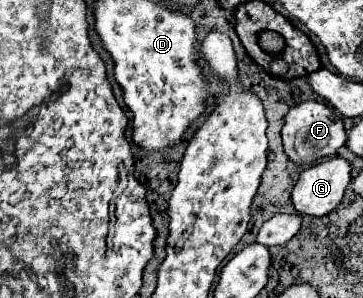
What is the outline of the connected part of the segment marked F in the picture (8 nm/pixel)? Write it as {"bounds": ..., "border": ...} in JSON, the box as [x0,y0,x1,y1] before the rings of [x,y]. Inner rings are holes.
{"bounds":[281,101,347,165],"border":[[[303,101],[303,103],[293,105],[289,109],[289,113],[285,115],[285,125],[281,129],[281,137],[283,137],[283,149],[285,149],[287,157],[299,165],[315,163],[317,159],[329,157],[329,155],[337,153],[337,149],[341,145],[345,145],[345,141],[347,141],[341,117],[329,105],[325,105],[321,101]]]}

